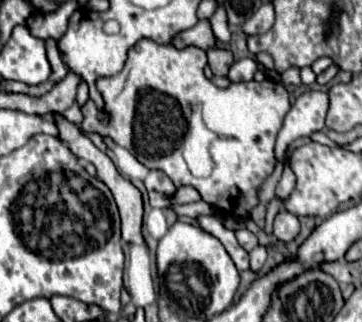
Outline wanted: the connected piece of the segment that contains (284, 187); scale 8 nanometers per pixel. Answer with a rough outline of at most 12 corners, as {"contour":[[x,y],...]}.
{"contour":[[286,166],[282,172],[276,196],[286,200],[296,184],[296,176]]}

